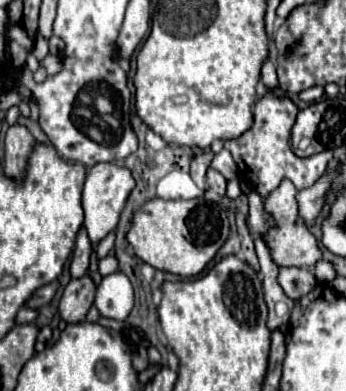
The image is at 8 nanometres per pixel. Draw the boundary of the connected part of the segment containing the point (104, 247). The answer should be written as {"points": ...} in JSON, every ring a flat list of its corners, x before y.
{"points":[[111,231,105,239,101,239,101,241,99,241,99,247,97,247,97,251,95,251,95,253,97,253,97,257,99,257,99,259,103,259,105,255,109,255,109,253,111,253,111,249,113,249,113,243,115,243,115,231]]}

